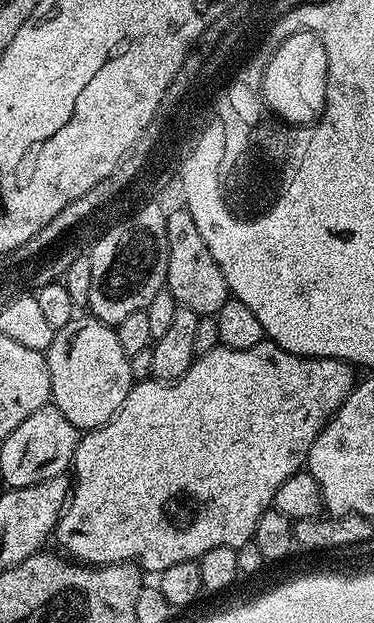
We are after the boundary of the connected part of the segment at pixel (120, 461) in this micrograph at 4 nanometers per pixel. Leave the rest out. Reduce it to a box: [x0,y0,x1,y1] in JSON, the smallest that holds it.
[55,342,355,574]

